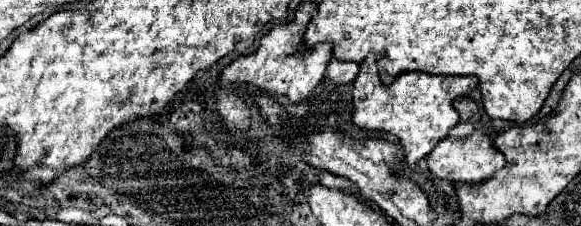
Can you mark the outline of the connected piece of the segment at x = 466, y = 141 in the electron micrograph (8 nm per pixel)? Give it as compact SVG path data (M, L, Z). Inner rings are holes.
M461 96L453 102L453 106L459 112L461 120L457 122L455 128L451 128L447 132L447 136L427 156L429 170L431 170L431 174L435 174L439 178L449 176L449 180L453 180L453 182L483 182L485 178L491 178L497 170L501 170L505 166L505 156L493 146L491 138L479 124L479 118L475 118L481 114L479 114L477 104L471 98Z

